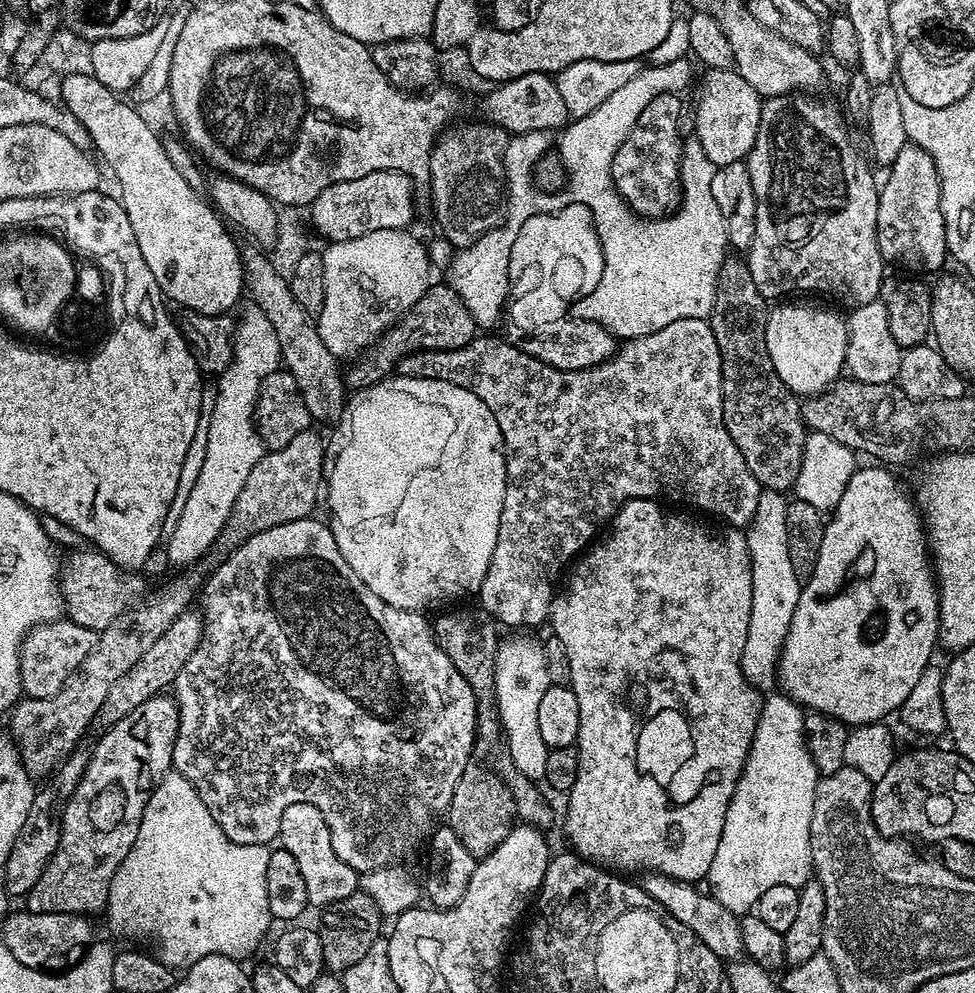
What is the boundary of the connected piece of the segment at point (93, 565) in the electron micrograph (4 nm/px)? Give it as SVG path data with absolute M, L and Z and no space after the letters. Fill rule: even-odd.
M95 550L76 552L68 561L63 561L58 583L62 593L62 604L66 609L67 619L78 626L86 626L86 630L100 633L125 612L130 606L128 600L128 584L124 581L125 573L109 556Z

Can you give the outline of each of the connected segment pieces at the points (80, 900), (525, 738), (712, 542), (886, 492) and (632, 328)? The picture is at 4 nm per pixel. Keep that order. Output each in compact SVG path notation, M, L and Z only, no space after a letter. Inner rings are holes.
M161 694L150 698L146 702L142 702L142 706L138 706L134 710L130 710L130 714L126 714L126 718L122 718L117 724L111 725L107 729L108 732L96 744L96 749L91 749L88 765L82 774L82 778L78 782L78 786L74 790L74 794L69 798L68 804L64 807L64 817L60 820L60 841L58 842L58 850L50 858L50 862L46 866L46 870L42 870L42 878L38 878L38 882L33 886L32 891L26 897L27 907L37 912L79 912L81 914L93 914L92 912L103 913L108 907L108 895L110 894L110 882L114 878L114 874L118 870L118 866L122 866L122 858L126 858L126 854L130 854L130 846L134 846L134 838L138 838L138 826L142 822L142 814L146 802L150 798L150 794L159 784L160 779L165 776L172 768L172 755L174 754L174 742L178 734L178 722L180 721L180 710L175 699L169 698L167 695Z
M508 634L496 646L496 711L500 713L503 733L508 736L508 754L521 777L533 782L543 781L546 774L548 746L538 728L538 706L551 685L544 644L532 634Z
M652 498L647 500L628 500L625 502L610 521L610 527L613 528L613 532L606 533L607 531L605 531L603 535L601 535L599 539L597 539L595 543L593 543L591 547L589 547L587 551L567 569L567 572L569 572L568 577L566 577L567 572L563 577L563 580L565 579L564 585L562 585L561 588L559 585L558 591L552 597L552 610L550 613L550 625L552 624L552 629L550 629L550 632L551 635L556 636L558 641L562 642L562 645L565 646L564 654L569 660L570 678L572 679L570 687L577 696L578 718L580 719L577 738L575 740L575 745L580 750L580 757L578 758L578 778L574 778L574 786L566 794L566 800L568 800L568 813L564 816L564 828L568 831L569 842L572 843L569 844L571 851L582 857L582 859L588 860L592 864L605 870L615 870L620 874L628 874L624 872L640 872L639 874L660 872L662 875L669 876L670 878L695 882L698 879L707 877L710 866L714 862L714 854L718 854L718 838L722 838L722 826L724 825L724 819L726 818L726 810L730 806L730 798L734 794L736 783L744 769L744 762L748 757L748 750L752 745L752 738L754 736L754 730L756 729L760 705L762 703L761 693L748 683L748 679L742 674L742 666L740 665L742 650L746 646L746 634L750 630L750 606L752 605L751 556L750 550L747 549L747 538L739 527L720 526L724 528L711 528L710 525L703 524L702 521L695 520L692 516L683 516L680 512L667 512L667 510L663 508L663 506L665 507L663 503L660 503L661 505L656 503L660 502L657 502Z
M884 466L876 467L880 468L857 467L834 510L833 516L836 517L825 523L822 546L818 550L818 562L814 566L812 577L803 581L798 606L794 610L794 618L790 618L790 630L784 639L778 661L778 684L783 695L795 700L801 709L833 716L849 726L875 724L888 718L884 716L890 715L891 712L892 715L899 713L902 702L906 702L910 690L914 690L922 670L926 670L926 666L933 663L932 651L935 650L936 644L938 648L940 636L940 596L934 570L930 565L930 552L926 547L926 530L922 525L922 518L915 505L904 497L904 492L896 485L895 478L888 473L891 471Z
M687 137L681 145L680 156L680 189L681 201L678 209L669 213L664 217L642 217L637 215L632 208L621 198L620 193L616 191L616 184L613 182L612 163L614 162L614 154L618 150L620 144L558 144L558 154L560 160L552 160L544 158L546 156L546 148L540 138L512 138L509 139L508 149L504 151L504 173L505 173L505 215L503 222L499 228L493 232L487 232L484 236L479 236L474 243L469 244L466 248L461 248L455 254L456 257L452 260L452 265L448 268L448 276L446 276L447 283L451 284L452 289L458 294L458 298L466 306L466 310L470 310L470 314L474 318L477 329L492 330L496 323L502 320L502 313L506 308L506 286L504 290L504 282L506 283L506 254L514 246L516 239L522 225L528 218L537 217L538 214L544 216L560 216L559 212L567 211L570 207L584 208L586 214L589 215L589 223L591 227L598 234L598 238L602 242L606 242L606 251L604 254L604 269L602 270L602 278L598 278L598 283L592 289L589 289L583 295L583 298L577 299L574 304L575 319L589 320L595 324L600 324L605 330L611 332L613 336L619 338L621 341L633 340L639 336L646 334L654 334L654 330L662 330L662 326L670 326L670 322L678 322L682 318L698 318L703 320L711 317L712 303L716 297L716 279L720 273L720 266L724 261L728 252L728 239L726 238L726 226L723 224L722 214L719 213L718 205L715 204L714 194L711 193L711 179L714 178L717 167L710 162L710 158L706 157L706 152L702 148L702 144L698 142L696 137Z

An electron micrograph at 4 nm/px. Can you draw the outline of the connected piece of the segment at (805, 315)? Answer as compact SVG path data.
M780 302L777 308L773 307L768 314L766 322L766 350L770 354L770 362L774 362L774 370L778 370L778 378L782 378L782 382L790 391L796 393L797 397L807 398L815 396L818 392L823 392L825 388L836 383L838 377L845 371L844 358L846 356L846 346L848 345L848 325L843 315L839 316L836 312L831 312L828 308L815 308L812 304L784 304L788 302Z

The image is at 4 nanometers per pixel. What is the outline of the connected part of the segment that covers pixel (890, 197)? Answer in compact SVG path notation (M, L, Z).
M911 142L902 146L894 158L888 176L879 185L876 241L880 255L889 265L909 268L909 273L936 272L949 259L946 242L946 222L940 209L940 179L934 162L926 150Z

